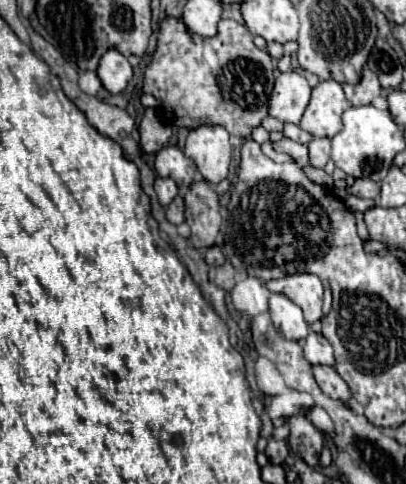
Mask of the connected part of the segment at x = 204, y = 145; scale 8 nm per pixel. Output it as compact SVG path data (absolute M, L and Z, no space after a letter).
M199 126L191 130L183 152L195 162L207 184L215 186L227 178L233 148L229 132L223 126Z

